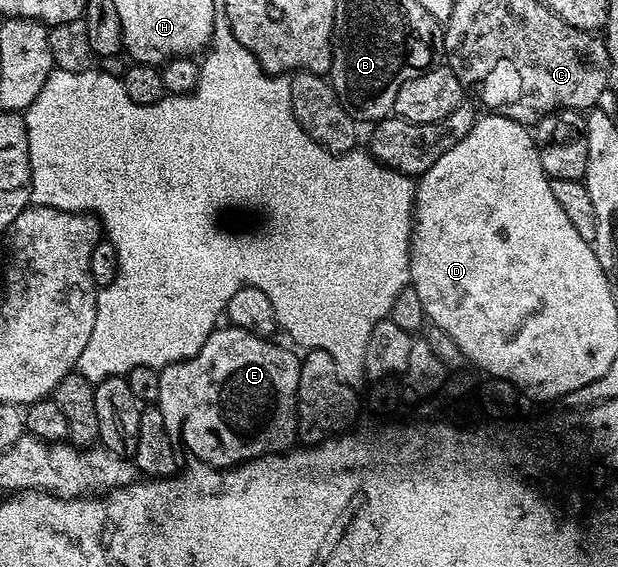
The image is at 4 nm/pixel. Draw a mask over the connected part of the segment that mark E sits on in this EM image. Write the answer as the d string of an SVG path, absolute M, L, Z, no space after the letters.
M232 324L222 325L185 362L163 367L159 372L156 405L163 412L167 432L176 436L194 454L198 463L218 468L239 466L253 458L288 451L297 433L297 385L301 358L285 346L276 346L268 337L252 334Z

